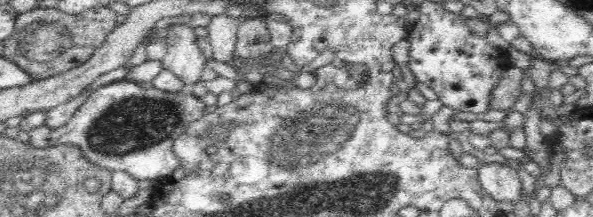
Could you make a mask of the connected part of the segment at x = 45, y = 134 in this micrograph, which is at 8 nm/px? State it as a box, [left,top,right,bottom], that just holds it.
[29,80,211,184]

